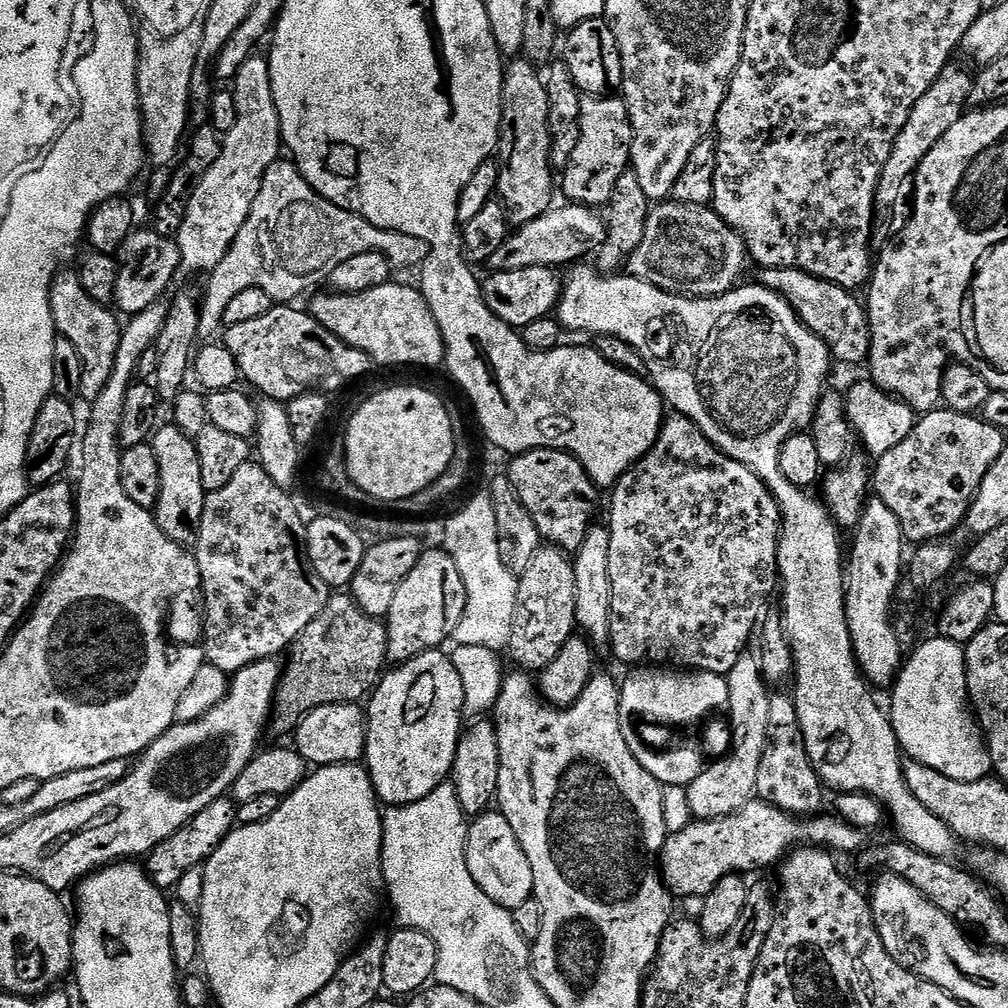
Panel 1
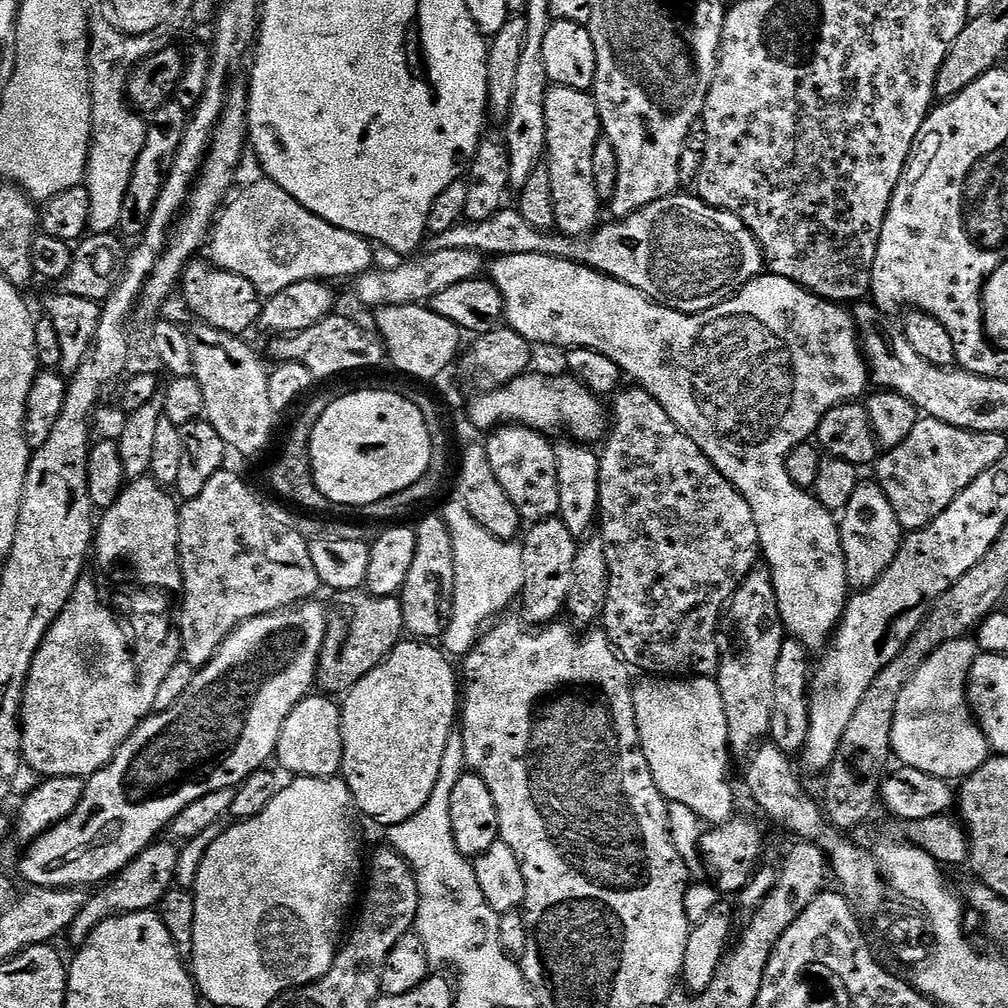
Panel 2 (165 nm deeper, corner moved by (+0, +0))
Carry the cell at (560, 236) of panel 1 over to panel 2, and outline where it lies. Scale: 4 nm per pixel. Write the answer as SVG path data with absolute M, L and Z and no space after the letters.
M437 247L435 251L428 253L425 251L423 254L413 255L403 262L396 262L400 264L394 265L393 268L379 268L379 266L376 266L369 271L361 272L354 280L357 298L364 304L372 304L371 306L424 304L431 301L432 297L437 296L442 290L446 290L447 287L479 276L485 271L485 253L476 249Z

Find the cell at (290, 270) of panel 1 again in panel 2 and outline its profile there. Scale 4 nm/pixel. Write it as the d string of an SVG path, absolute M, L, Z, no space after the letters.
M267 178L259 179L246 185L240 193L237 191L217 215L210 233L210 260L216 267L224 268L227 272L240 272L257 290L262 290L265 297L278 294L278 290L286 290L286 286L294 286L294 282L319 278L334 282L338 276L354 278L373 267L373 241L326 222L296 201L282 186Z

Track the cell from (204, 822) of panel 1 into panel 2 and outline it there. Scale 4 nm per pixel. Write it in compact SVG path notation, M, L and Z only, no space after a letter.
M157 839L142 854L138 854L124 869L111 880L99 885L93 896L89 895L84 901L78 918L67 930L67 939L72 939L76 946L83 946L90 938L90 934L102 922L106 922L111 916L125 916L135 912L151 912L159 905L162 897L174 886L180 848L171 839Z

